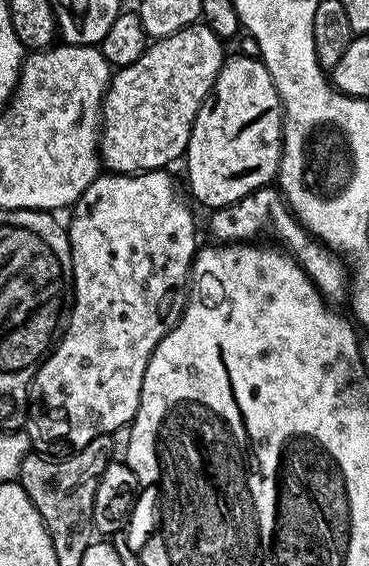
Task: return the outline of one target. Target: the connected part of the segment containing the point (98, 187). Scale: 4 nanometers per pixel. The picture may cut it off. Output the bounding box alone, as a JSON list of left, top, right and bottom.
[29,170,199,449]

